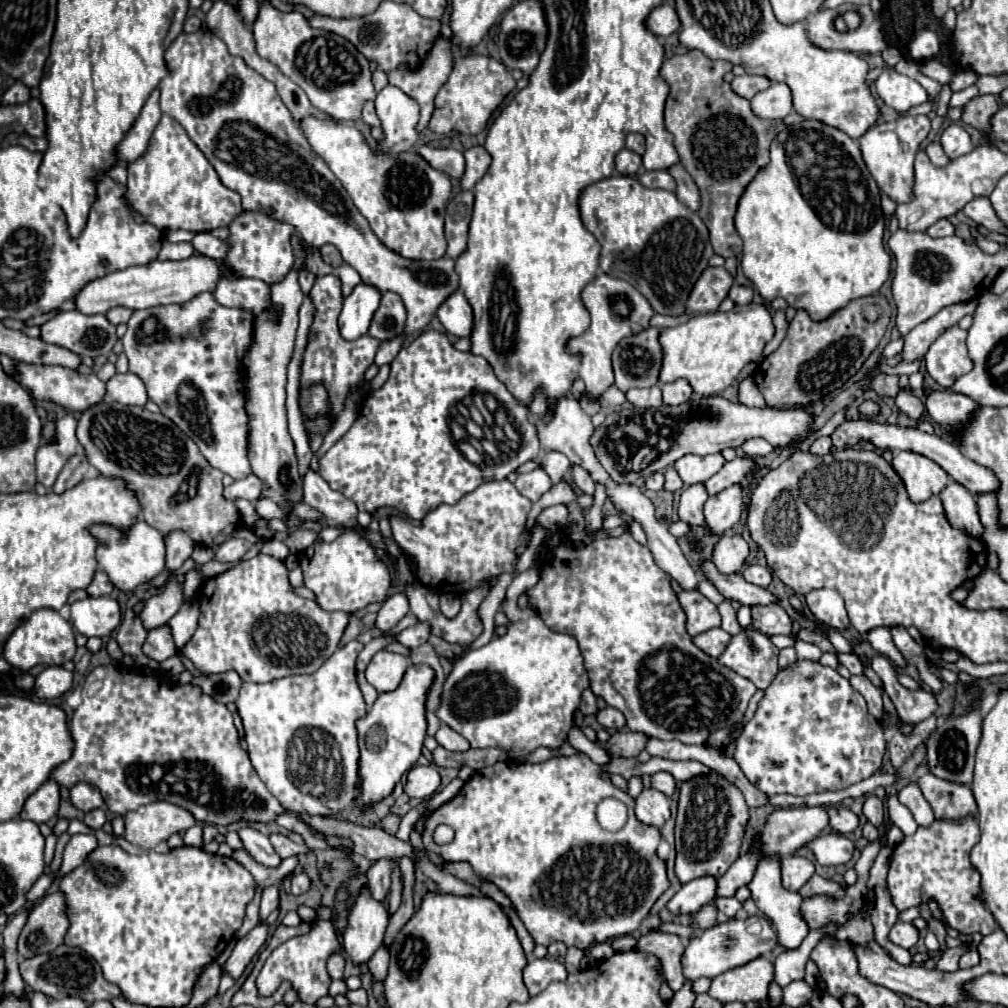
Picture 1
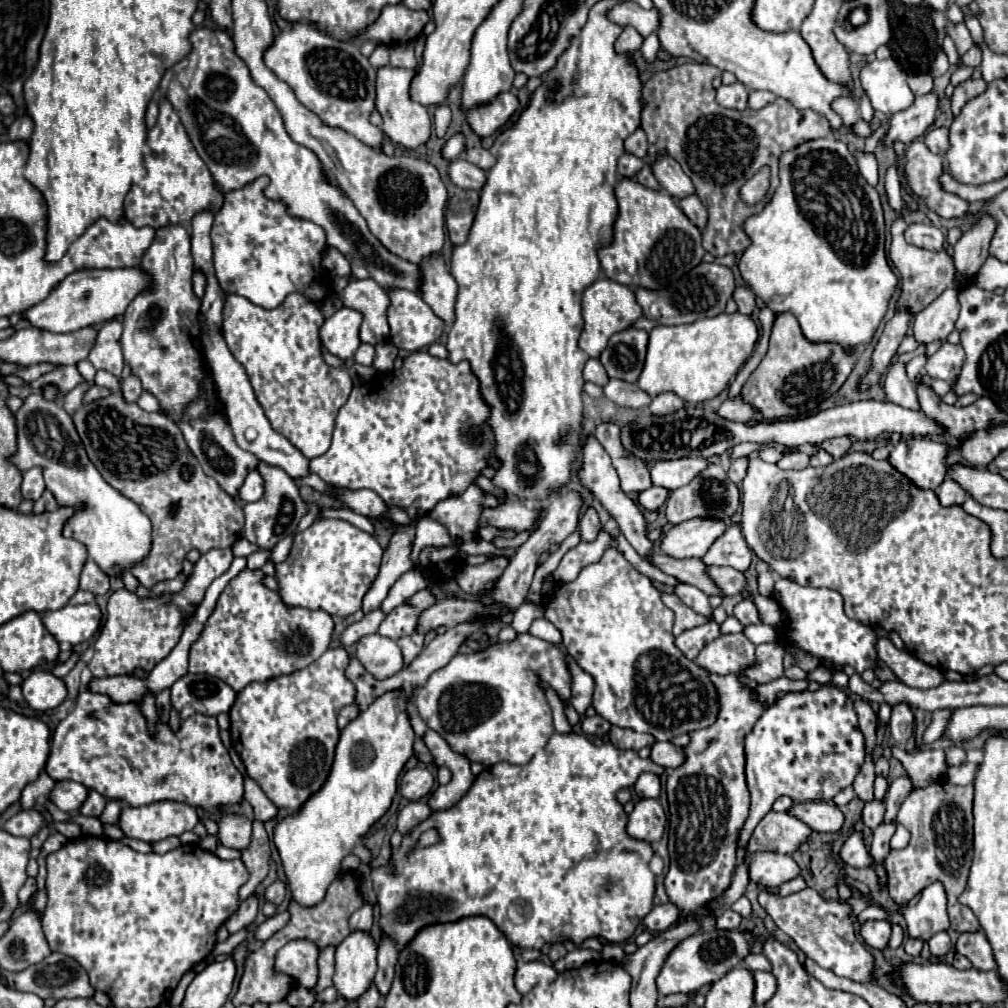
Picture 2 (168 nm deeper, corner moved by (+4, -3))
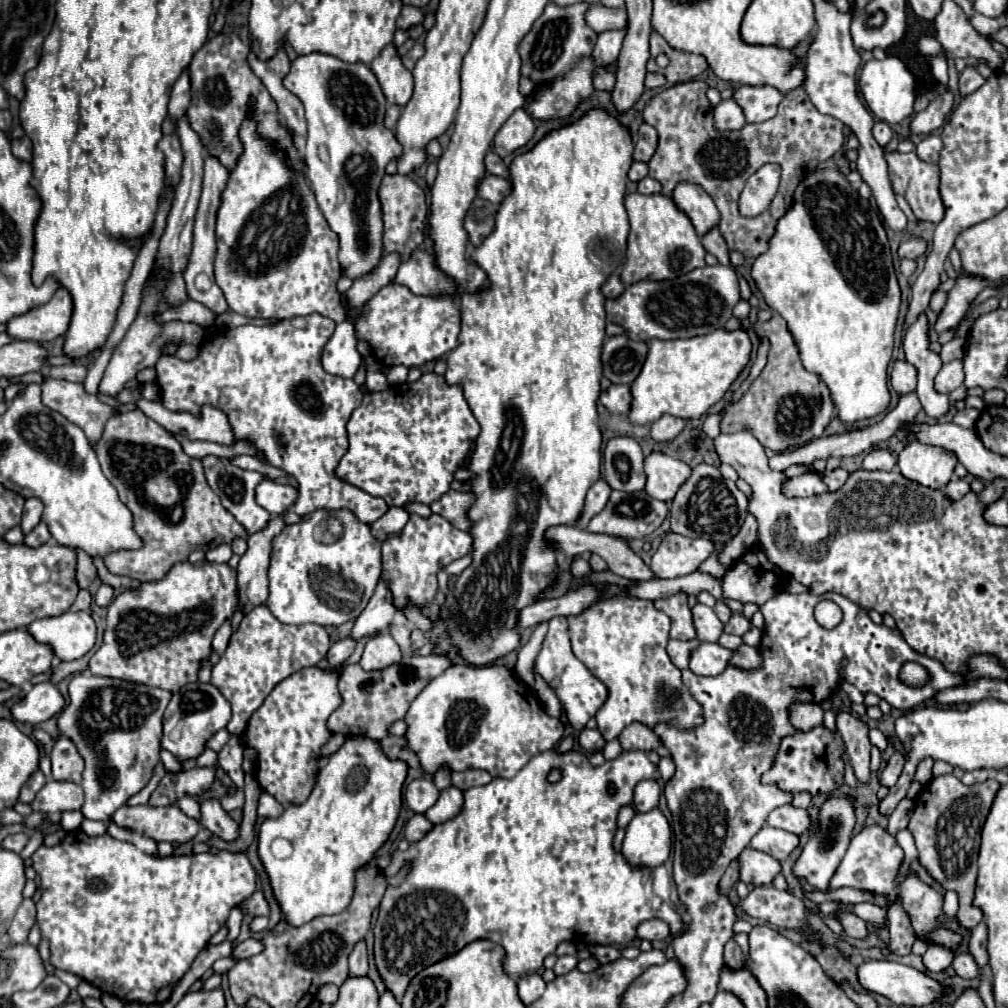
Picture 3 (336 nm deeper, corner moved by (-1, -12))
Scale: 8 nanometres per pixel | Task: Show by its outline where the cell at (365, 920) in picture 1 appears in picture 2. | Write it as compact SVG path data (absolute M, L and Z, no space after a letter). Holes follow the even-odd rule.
M352 932L336 948L334 988L346 1002L358 1002L376 974L376 944L370 934Z

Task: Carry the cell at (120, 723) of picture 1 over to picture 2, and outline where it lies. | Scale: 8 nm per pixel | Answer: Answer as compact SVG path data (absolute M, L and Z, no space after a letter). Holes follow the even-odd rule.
M82 690L76 708L56 726L50 744L50 756L46 762L46 772L52 780L74 780L86 788L94 788L108 800L124 800L130 806L144 806L150 802L180 798L194 808L202 806L208 812L216 812L222 804L236 804L242 800L244 784L242 774L232 764L228 750L218 736L216 718L206 718L194 714L180 724L180 732L170 732L168 724L158 722L156 736L146 732L146 720L138 706L134 704L114 704L104 694L92 694Z

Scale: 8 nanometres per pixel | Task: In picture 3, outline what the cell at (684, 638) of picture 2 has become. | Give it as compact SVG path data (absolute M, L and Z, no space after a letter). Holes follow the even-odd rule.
M671 639L669 645L667 645L667 653L669 653L675 667L687 669L689 659L691 659L691 651L695 647L699 647L699 645L701 645L699 639L691 639L691 641L675 641L675 639Z

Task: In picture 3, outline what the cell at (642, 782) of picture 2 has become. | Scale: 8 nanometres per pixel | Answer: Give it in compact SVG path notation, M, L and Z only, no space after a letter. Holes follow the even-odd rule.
M649 779L649 781L641 781L635 787L635 799L633 805L639 813L643 811L651 811L659 805L659 795L661 795L661 787L657 785L657 781Z

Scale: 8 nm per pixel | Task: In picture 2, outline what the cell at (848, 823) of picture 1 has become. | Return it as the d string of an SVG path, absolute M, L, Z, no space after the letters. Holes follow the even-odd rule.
M802 802L794 804L788 814L808 824L812 830L818 832L838 832L844 824L844 816L834 804L826 802Z

